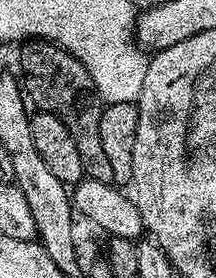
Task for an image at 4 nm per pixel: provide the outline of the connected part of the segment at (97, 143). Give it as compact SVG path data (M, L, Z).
M34 41L24 48L22 59L22 87L27 100L39 112L56 115L70 130L79 148L84 175L95 181L107 182L112 178L112 167L100 138L100 117L104 103L95 87L91 73L78 59L53 42Z

